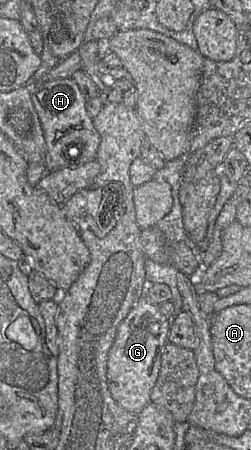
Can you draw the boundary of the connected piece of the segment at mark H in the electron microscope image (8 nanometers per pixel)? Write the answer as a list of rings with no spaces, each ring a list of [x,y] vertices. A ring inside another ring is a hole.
[[[72,78],[41,82],[31,86],[30,92],[44,131],[47,146],[45,163],[47,170],[50,172],[65,167],[78,167],[96,159],[101,136],[87,112],[87,99],[82,94],[77,82]],[[72,144],[81,147],[81,154],[76,159],[70,159],[67,156],[67,149]]]

